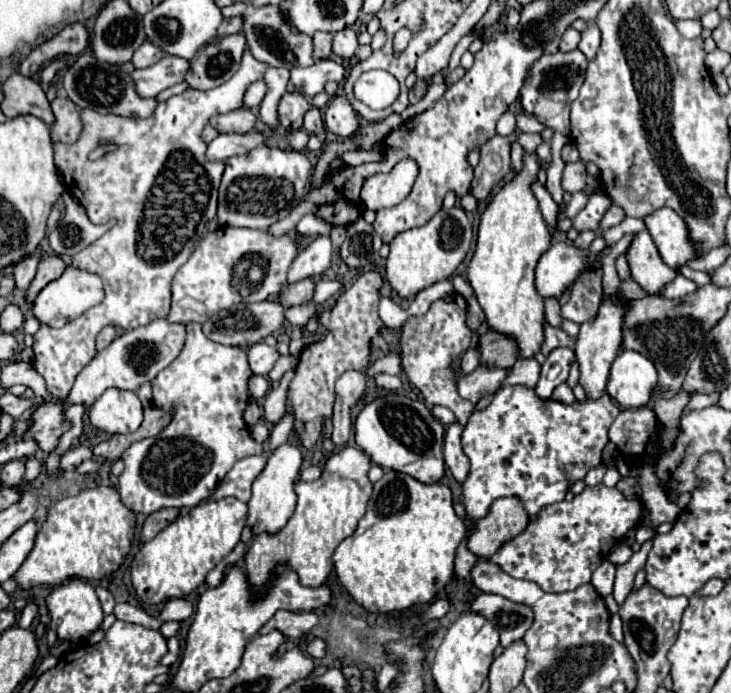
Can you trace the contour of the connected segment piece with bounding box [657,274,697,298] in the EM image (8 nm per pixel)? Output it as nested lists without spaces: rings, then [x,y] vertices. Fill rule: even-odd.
[[[677,274],[673,278],[673,282],[669,282],[669,286],[665,286],[665,290],[661,290],[661,294],[657,294],[657,296],[661,296],[661,298],[681,298],[681,296],[687,296],[695,290],[697,290],[695,282],[687,280],[683,274]]]

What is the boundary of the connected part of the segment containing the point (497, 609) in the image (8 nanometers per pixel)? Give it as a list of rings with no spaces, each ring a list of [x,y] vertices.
[[[481,594],[471,604],[473,612],[483,614],[493,622],[501,634],[501,646],[507,648],[511,642],[523,638],[527,628],[533,624],[533,610],[525,604],[515,604],[497,594]]]

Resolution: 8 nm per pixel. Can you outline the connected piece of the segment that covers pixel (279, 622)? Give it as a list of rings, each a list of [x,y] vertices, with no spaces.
[[[279,610],[261,630],[259,634],[267,634],[271,630],[281,630],[289,640],[299,640],[311,632],[311,628],[319,622],[315,612],[287,612]]]

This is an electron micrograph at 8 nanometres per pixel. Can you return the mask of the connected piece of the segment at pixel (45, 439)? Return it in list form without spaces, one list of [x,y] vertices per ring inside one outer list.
[[[47,402],[33,412],[33,428],[25,432],[25,440],[37,440],[41,450],[51,452],[67,428],[69,422],[65,422],[65,408],[57,402]]]

